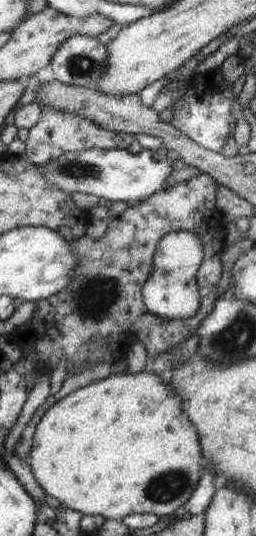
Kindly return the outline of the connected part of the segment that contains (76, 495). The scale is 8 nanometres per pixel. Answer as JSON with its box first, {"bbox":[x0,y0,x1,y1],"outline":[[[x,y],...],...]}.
{"bbox":[27,371,202,520],"outline":[[[142,371],[132,374],[125,372],[122,374],[114,374],[96,381],[86,387],[79,388],[60,399],[55,405],[52,405],[36,425],[36,433],[34,433],[34,445],[31,448],[27,462],[31,467],[31,472],[40,487],[57,499],[60,504],[73,511],[78,511],[83,516],[102,516],[105,518],[121,520],[128,515],[144,513],[162,516],[179,512],[186,504],[186,501],[192,496],[192,492],[201,478],[202,474],[202,453],[200,453],[200,443],[198,443],[198,433],[196,427],[188,421],[188,417],[182,413],[182,401],[180,397],[172,392],[172,386],[166,376],[156,373],[146,373]]]}

